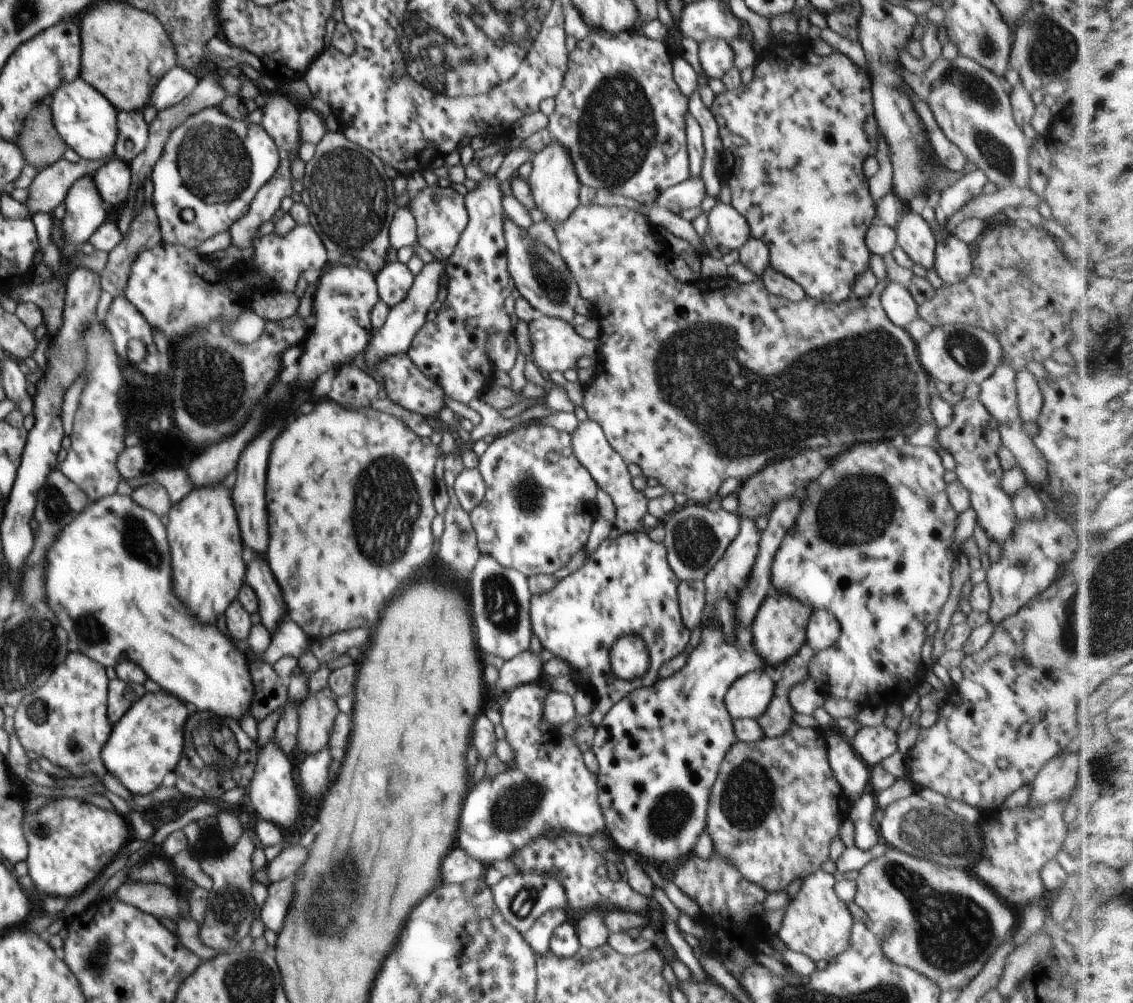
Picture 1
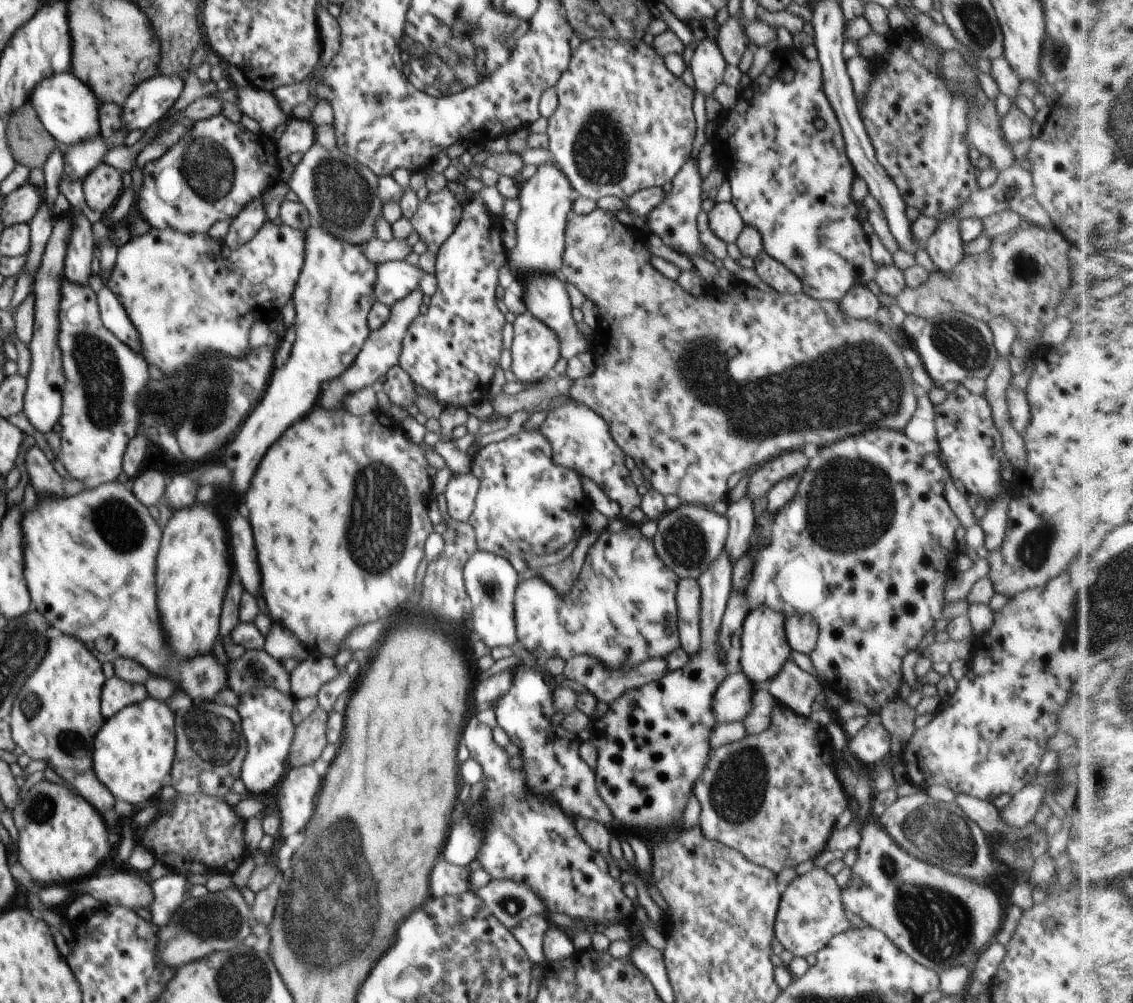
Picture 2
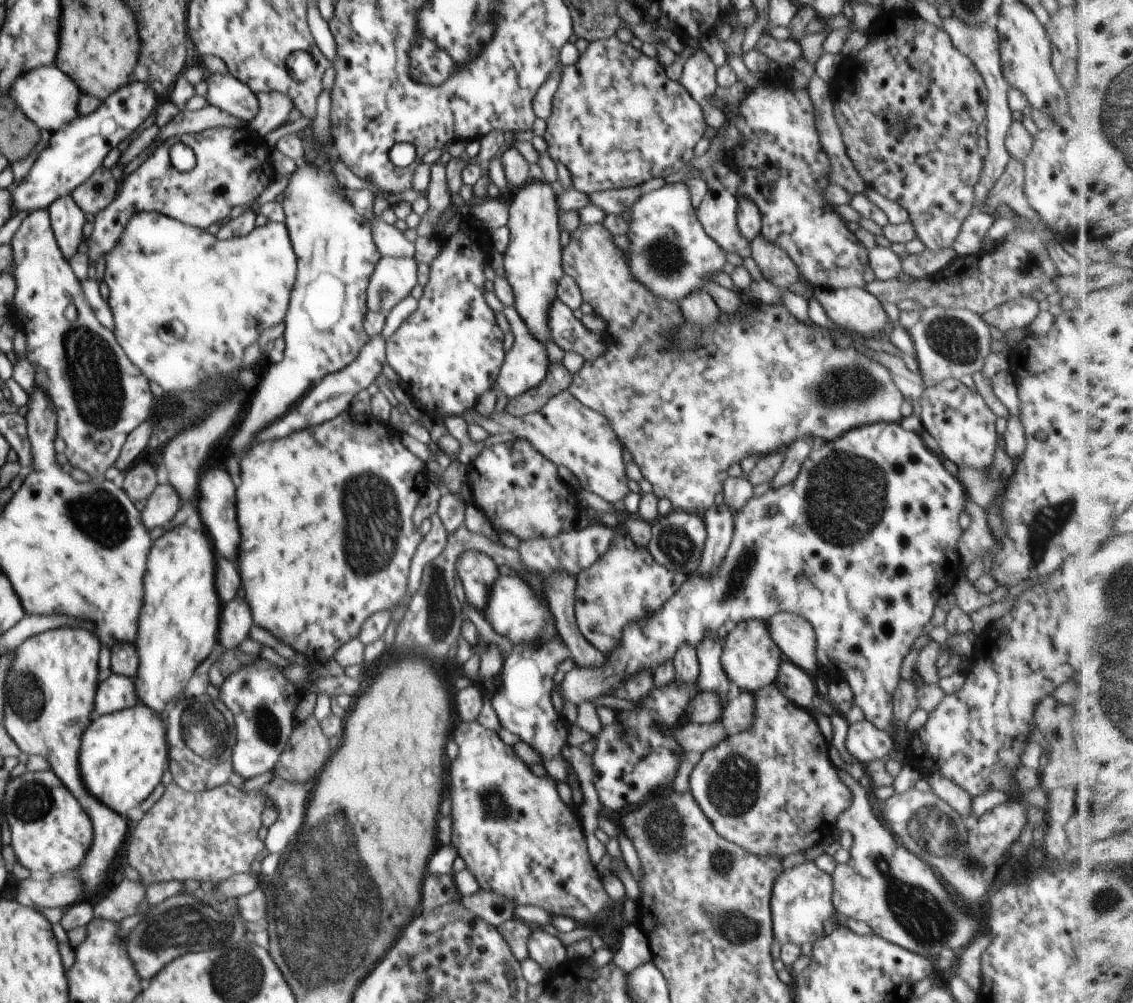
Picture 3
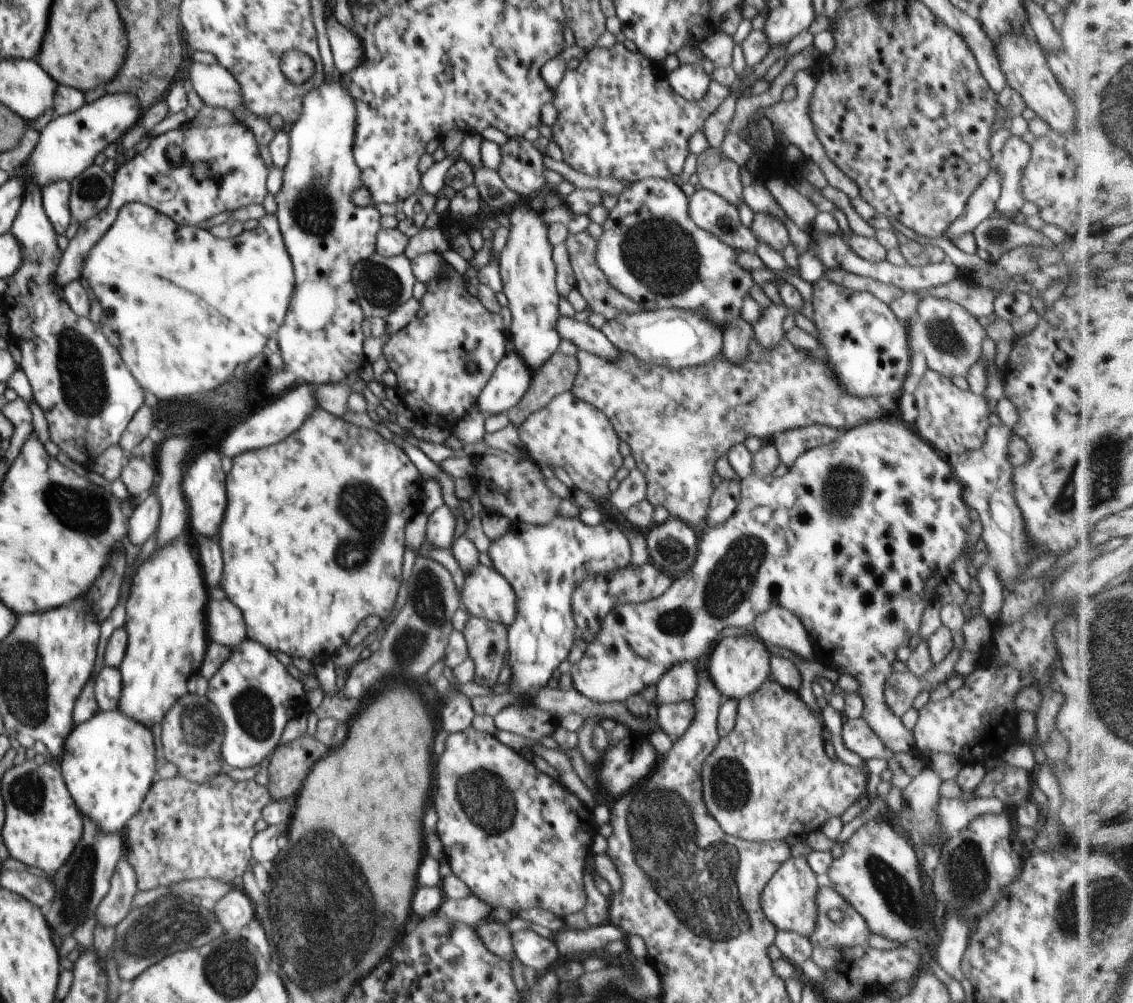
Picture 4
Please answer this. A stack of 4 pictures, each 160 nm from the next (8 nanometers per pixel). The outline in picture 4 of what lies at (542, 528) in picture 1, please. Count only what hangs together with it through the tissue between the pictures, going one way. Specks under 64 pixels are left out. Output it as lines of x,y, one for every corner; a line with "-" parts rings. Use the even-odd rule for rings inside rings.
487,447
483,454
472,459
475,464
475,475
470,480
485,511
502,514
509,518
512,524
524,526
547,525
558,516
561,498
544,483
542,466
529,455
520,456

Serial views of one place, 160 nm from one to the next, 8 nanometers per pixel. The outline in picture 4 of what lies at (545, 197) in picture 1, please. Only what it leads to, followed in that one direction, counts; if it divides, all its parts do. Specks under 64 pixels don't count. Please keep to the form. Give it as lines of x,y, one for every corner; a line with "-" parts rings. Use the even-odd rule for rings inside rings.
518,205
509,209
509,221
507,243
499,254
502,291
507,296
512,317
508,335
515,345
514,351
526,361
534,374
558,350
561,340
557,331
560,295
555,283
554,246
550,244
549,225
542,219
542,211
528,205

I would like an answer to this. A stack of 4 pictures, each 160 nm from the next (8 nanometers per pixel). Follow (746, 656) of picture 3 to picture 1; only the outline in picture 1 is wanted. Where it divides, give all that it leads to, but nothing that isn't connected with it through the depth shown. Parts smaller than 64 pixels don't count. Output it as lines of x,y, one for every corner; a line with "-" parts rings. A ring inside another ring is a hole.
776,588
766,596
751,627
754,651
769,664
770,672
775,674
781,666
786,664
788,658
797,654
800,646
805,644
806,629
813,612
813,608
804,604
802,600
796,600
786,593
776,591

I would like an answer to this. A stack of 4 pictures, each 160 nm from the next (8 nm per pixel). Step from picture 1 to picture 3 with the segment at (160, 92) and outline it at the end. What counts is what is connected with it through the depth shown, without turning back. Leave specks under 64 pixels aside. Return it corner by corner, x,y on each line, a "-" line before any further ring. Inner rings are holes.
132,81
103,100
92,114
80,115
68,126
51,133
47,148
39,154
26,180
10,187
15,208
13,216
22,210
46,209
55,200
71,195
77,186
86,182
97,168
102,167
104,158
112,148
123,147
137,131
149,123
162,101
149,84

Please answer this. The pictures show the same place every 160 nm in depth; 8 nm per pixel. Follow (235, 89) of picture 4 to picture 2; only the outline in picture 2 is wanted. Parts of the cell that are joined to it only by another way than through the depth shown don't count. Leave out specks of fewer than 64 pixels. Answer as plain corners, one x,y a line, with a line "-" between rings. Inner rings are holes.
248,85
247,87
236,87
240,100
239,109
242,114
257,120
261,130
270,136
287,122
288,116
282,110
278,99
273,91
257,89

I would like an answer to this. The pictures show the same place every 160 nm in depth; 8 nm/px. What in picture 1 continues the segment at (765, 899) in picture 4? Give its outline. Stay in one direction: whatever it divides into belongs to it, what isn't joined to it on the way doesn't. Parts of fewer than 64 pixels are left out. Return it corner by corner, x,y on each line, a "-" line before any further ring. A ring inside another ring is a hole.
818,870
804,879
796,898
790,900
776,934
790,950
809,956
814,962
829,962
842,955
851,944
855,921
847,904
838,898
836,883
834,875
823,870

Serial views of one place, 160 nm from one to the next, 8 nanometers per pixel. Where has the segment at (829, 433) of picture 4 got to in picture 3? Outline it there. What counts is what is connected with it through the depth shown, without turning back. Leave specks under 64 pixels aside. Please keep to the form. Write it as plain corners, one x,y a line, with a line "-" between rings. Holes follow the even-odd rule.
808,437
794,441
787,448
784,448
785,459
771,482
772,489
776,490
794,482
798,473
802,470
804,461
810,456
812,441
813,439

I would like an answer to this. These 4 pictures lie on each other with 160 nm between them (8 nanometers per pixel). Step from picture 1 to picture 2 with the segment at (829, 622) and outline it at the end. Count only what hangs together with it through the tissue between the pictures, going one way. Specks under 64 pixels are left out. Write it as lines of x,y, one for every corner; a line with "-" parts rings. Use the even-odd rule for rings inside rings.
792,613
785,620
785,635
791,650
809,655
816,648
819,626
812,615

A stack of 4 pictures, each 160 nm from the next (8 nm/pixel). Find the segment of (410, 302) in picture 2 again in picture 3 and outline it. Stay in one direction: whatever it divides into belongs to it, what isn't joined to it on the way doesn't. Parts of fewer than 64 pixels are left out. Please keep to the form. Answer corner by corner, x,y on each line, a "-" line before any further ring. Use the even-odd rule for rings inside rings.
382,336
369,337
369,341
361,348
357,359
341,371
326,375
316,386
306,394
284,418
274,422
274,426
260,432
258,442
262,440
278,440
284,438
296,430
302,430
306,426
322,424
330,418
336,418
339,414
349,410
354,396
364,390
382,374
382,366
387,363
387,340

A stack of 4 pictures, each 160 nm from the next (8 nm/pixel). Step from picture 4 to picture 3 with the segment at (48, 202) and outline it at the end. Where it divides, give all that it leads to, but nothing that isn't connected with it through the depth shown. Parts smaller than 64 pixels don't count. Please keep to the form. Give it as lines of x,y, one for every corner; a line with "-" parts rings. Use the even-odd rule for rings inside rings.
70,194
51,203
48,212
61,253
69,260
85,240
82,235
82,226
86,224
85,212

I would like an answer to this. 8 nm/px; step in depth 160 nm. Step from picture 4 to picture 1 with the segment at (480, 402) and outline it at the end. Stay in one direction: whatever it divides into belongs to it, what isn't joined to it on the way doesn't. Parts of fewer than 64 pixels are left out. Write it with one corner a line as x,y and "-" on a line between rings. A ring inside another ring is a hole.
542,315
539,319
528,323
529,334
532,343
532,356
530,359
534,362
538,369
550,374
552,371
560,371
576,369
576,362
581,356
597,357
599,354
599,346
601,345
598,339
584,339
576,329
574,324
567,320
562,320
556,317

